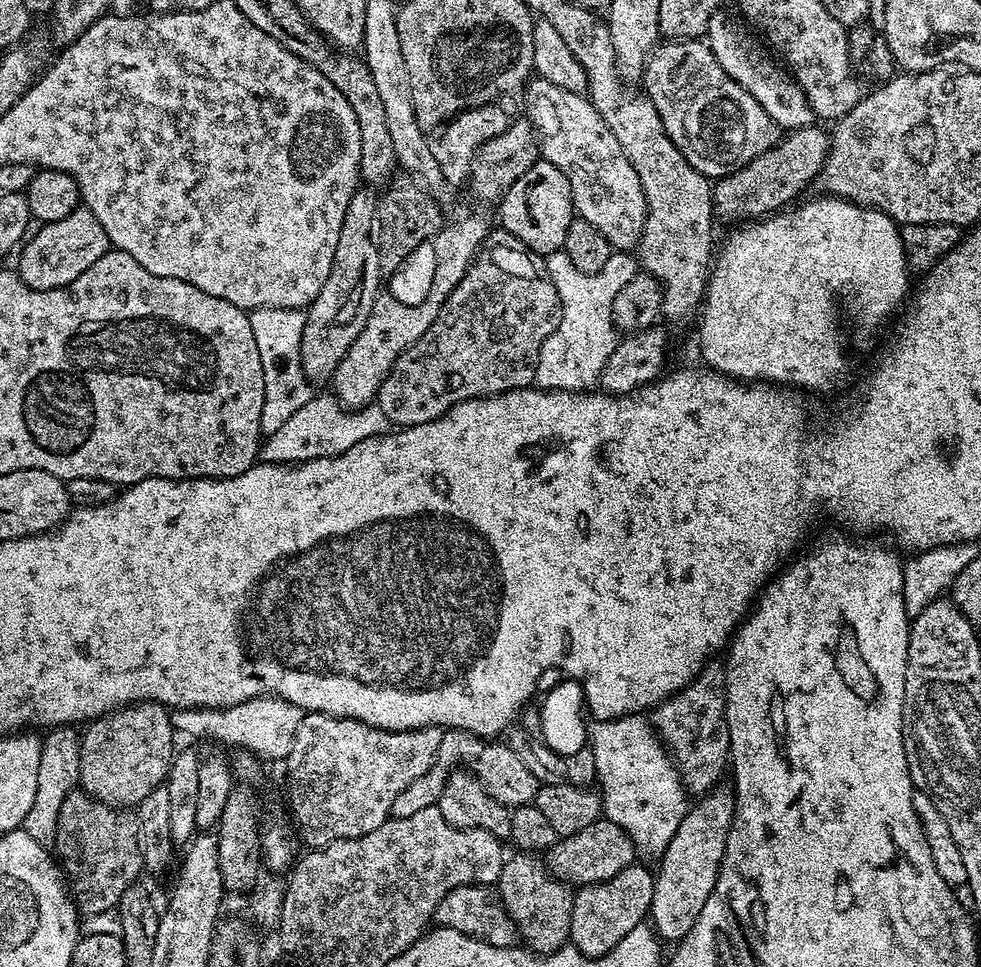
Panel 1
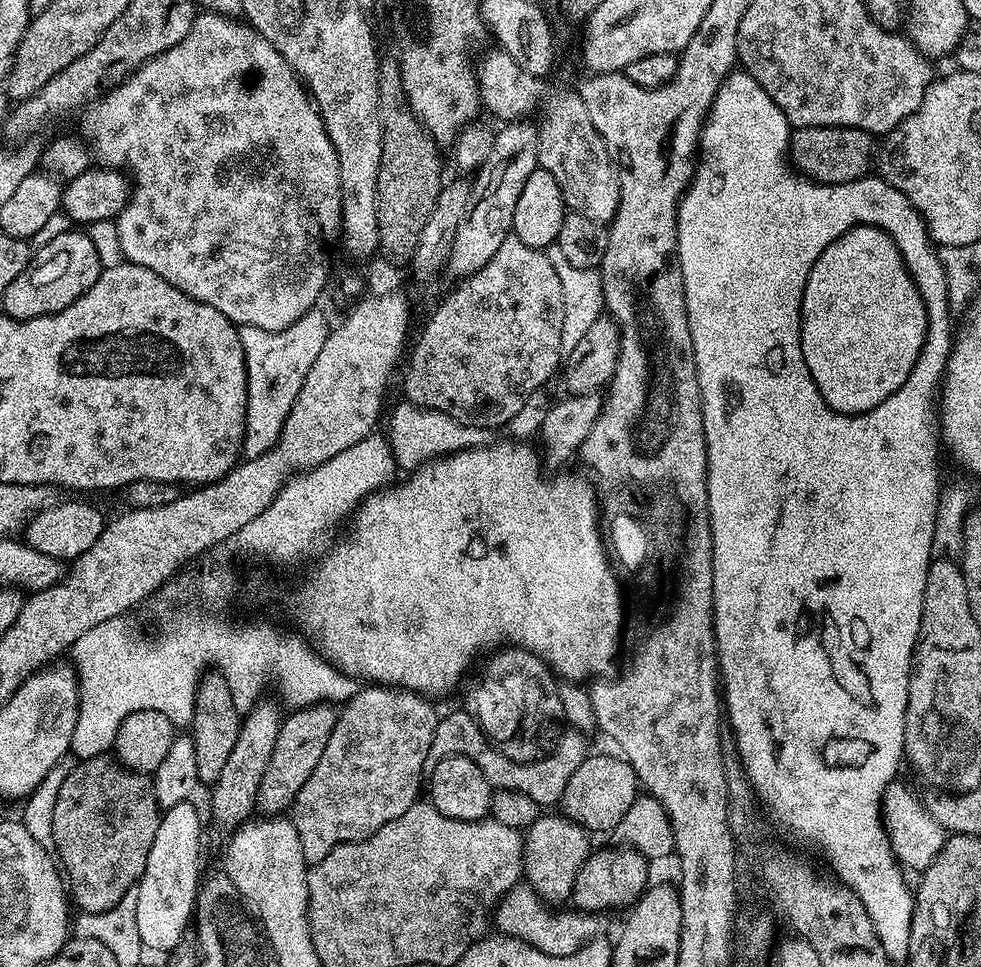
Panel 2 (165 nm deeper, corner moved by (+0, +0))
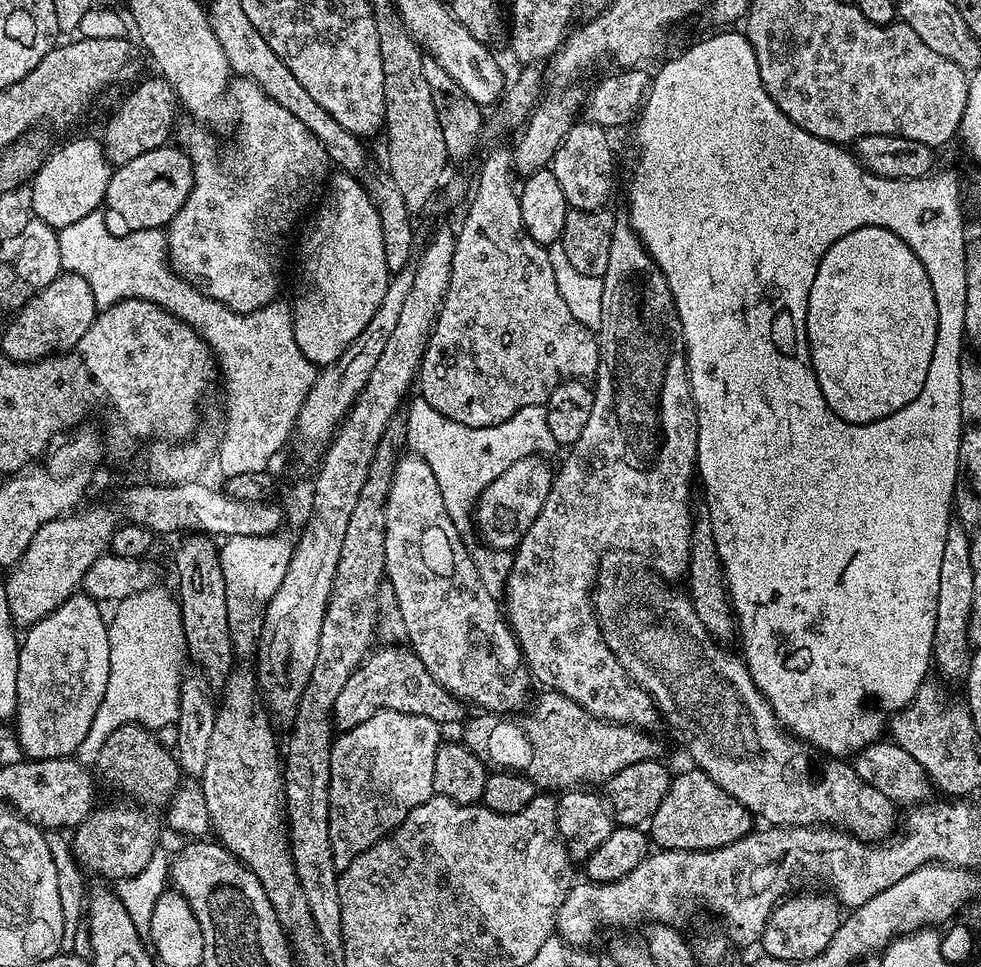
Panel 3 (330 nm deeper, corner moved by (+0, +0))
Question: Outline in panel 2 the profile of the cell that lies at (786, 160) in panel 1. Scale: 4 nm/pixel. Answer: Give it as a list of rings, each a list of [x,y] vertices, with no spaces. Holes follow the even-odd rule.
[[[814,126],[813,128],[796,128],[790,141],[790,152],[795,163],[811,179],[820,184],[845,184],[861,180],[869,175],[874,164],[873,133],[863,128],[847,128],[846,126]]]

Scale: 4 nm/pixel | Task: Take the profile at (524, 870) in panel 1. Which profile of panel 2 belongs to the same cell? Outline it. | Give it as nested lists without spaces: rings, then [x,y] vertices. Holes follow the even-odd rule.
[[[541,814],[526,830],[523,879],[547,904],[560,906],[571,901],[574,878],[578,878],[578,870],[582,870],[582,862],[586,862],[590,851],[588,839],[588,829],[563,814]]]

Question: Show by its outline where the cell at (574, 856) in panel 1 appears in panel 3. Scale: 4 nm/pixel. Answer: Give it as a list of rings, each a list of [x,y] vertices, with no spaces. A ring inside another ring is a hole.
[[[699,768],[689,769],[672,776],[666,798],[662,798],[650,821],[651,843],[664,850],[681,848],[687,852],[705,852],[707,848],[730,846],[745,839],[754,823],[752,813]]]

